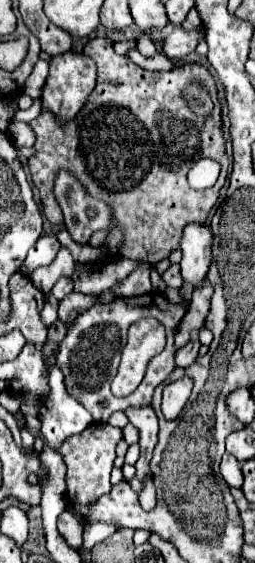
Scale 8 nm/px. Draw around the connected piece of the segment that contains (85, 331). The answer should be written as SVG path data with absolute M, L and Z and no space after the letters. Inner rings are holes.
M154 291L136 295L136 297L116 299L112 303L104 303L104 305L96 305L96 307L88 309L84 315L80 315L80 319L76 319L76 323L72 325L72 329L68 329L68 335L60 343L58 367L64 373L64 383L66 383L68 393L76 401L80 401L92 413L94 421L98 421L98 423L106 423L114 411L124 411L130 405L150 405L154 389L162 381L166 381L168 375L176 367L174 365L174 351L176 351L174 349L174 331L176 331L178 321L184 317L184 313L186 313L184 303L172 303L162 293L154 293ZM142 317L160 319L160 323L166 327L166 335L168 335L166 349L160 355L150 359L146 375L134 393L130 393L128 397L114 397L110 391L110 383L118 369L120 351L126 343L126 331L132 323L136 323Z

